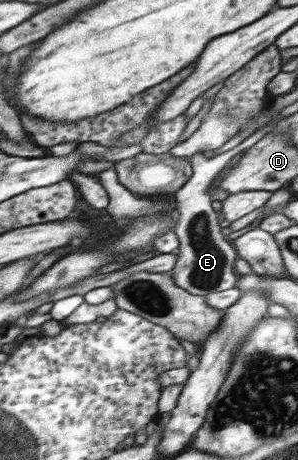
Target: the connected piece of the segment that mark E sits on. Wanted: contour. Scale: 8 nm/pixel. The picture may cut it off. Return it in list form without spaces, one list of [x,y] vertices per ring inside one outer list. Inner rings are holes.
[[[275,121],[259,127],[233,149],[214,157],[207,158],[201,152],[189,156],[191,175],[177,192],[173,193],[178,215],[176,215],[176,224],[174,224],[172,230],[178,236],[179,245],[176,249],[178,258],[175,260],[175,266],[172,268],[171,277],[180,288],[187,290],[188,293],[192,293],[194,296],[206,297],[206,294],[223,292],[233,288],[236,282],[234,261],[238,259],[237,253],[230,241],[224,239],[224,236],[220,233],[221,228],[218,225],[216,213],[212,209],[210,195],[206,193],[206,188],[208,188],[212,178],[224,168],[234,154],[255,144],[272,130],[274,123]]]

